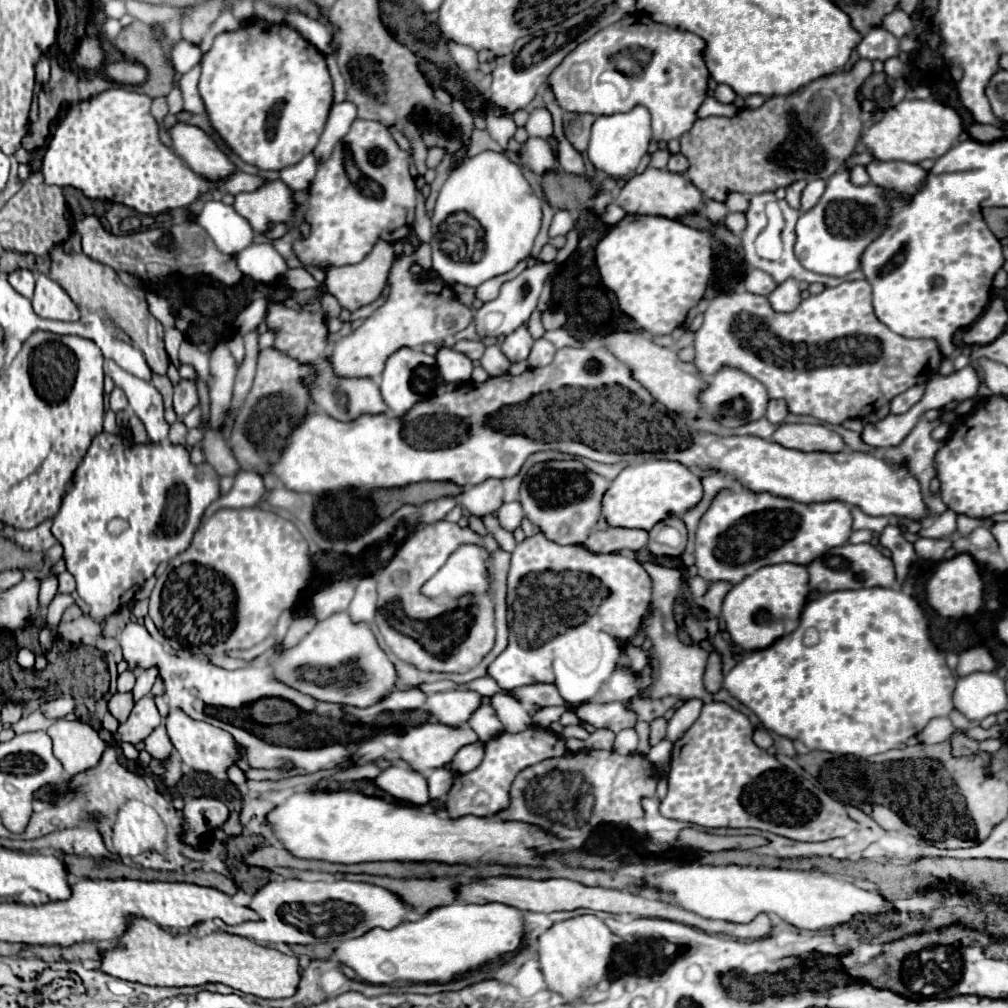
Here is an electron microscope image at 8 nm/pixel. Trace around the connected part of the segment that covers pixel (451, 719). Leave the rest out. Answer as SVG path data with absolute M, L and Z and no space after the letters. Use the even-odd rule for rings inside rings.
M450 690L430 694L426 700L428 712L438 718L440 724L458 728L474 714L474 710L482 704L482 696L472 690Z

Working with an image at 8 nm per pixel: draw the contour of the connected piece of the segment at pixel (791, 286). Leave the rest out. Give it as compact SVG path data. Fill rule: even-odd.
M786 280L778 284L776 290L768 296L768 302L776 312L792 312L800 304L800 300L802 296L796 280Z

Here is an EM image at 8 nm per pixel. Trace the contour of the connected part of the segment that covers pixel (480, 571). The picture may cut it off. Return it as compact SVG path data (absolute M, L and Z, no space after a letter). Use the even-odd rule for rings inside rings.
M488 534L484 536L482 544L460 544L446 560L446 564L422 586L422 594L428 598L448 596L448 598L462 598L464 594L486 594L490 590L490 576L488 576L488 558L496 550L496 540Z

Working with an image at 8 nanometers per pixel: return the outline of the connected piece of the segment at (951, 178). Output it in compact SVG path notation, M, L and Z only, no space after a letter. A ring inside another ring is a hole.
M976 172L960 174L928 174L924 190L912 196L912 202L892 200L892 218L888 230L876 238L862 256L862 272L874 292L874 312L892 332L906 338L930 338L944 356L954 352L952 336L958 328L970 326L986 308L994 274L1002 268L1002 244L988 230L980 202L986 190L980 188Z

